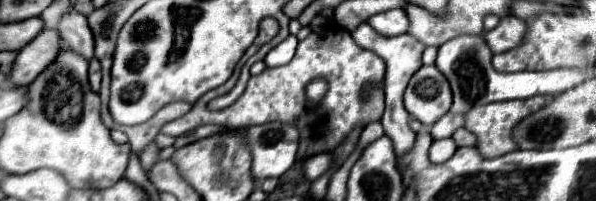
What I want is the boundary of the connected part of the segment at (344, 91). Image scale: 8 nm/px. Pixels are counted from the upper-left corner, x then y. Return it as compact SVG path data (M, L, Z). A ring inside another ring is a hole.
M329 25L327 35L319 37L317 33L311 33L305 41L299 43L295 57L275 69L265 69L261 75L255 75L249 79L245 93L233 103L231 107L223 111L209 111L203 101L197 101L193 109L171 121L161 129L165 135L181 135L187 131L193 131L201 125L219 125L227 129L239 129L239 127L253 127L263 125L269 121L293 121L302 134L299 137L297 165L285 173L280 180L283 183L295 182L303 177L301 175L301 161L317 155L317 153L329 153L333 151L355 125L367 125L369 121L381 119L383 113L383 75L385 75L385 63L381 57L377 57L373 51L361 49L349 31ZM313 77L325 77L329 83L327 95L323 97L317 106L311 107L306 99L305 88ZM369 81L377 81L377 89L373 89L371 97L367 101L361 99L363 85Z

